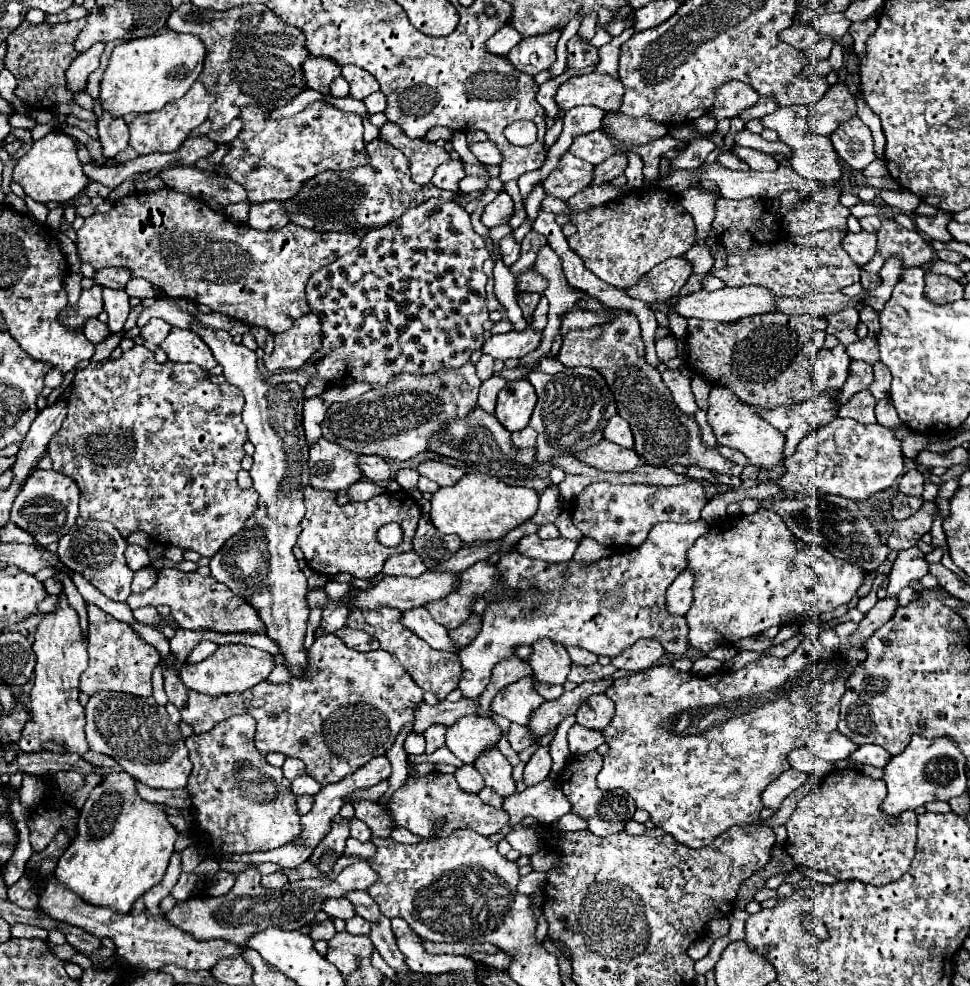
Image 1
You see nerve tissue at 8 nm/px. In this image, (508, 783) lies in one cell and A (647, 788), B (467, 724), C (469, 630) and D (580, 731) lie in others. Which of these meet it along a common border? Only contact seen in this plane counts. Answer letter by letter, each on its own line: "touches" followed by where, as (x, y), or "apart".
A: apart
B: touches (483, 753)
C: apart
D: apart

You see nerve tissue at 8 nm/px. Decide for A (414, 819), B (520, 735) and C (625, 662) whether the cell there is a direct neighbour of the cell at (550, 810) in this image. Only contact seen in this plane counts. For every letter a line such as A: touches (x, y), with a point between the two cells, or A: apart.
A: touches (506, 813)
B: apart
C: apart

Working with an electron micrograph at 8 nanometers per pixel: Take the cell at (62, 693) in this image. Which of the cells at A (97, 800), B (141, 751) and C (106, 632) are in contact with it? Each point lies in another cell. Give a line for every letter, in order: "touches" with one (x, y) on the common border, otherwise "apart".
A: apart
B: touches (84, 728)
C: touches (86, 666)

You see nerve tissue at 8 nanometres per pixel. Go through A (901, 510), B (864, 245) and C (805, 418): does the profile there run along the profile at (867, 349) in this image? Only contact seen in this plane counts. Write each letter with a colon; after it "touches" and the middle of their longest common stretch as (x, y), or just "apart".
A: apart
B: apart
C: apart

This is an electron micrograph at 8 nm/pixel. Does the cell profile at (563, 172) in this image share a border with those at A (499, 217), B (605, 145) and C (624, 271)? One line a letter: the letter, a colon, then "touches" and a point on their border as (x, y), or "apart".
A: apart
B: touches (580, 158)
C: touches (556, 197)

